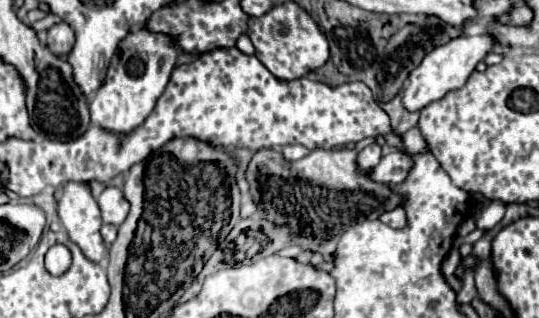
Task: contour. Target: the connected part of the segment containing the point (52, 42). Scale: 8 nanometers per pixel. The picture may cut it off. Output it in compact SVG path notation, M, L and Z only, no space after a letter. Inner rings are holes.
M60 21L58 25L48 29L48 49L58 57L68 55L74 47L74 41L76 41L74 29L64 21Z

